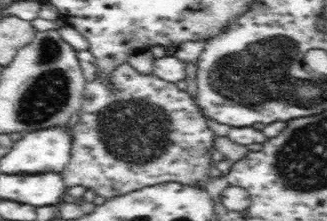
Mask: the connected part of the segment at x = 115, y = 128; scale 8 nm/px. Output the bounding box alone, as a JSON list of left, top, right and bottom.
[60,51,213,199]

